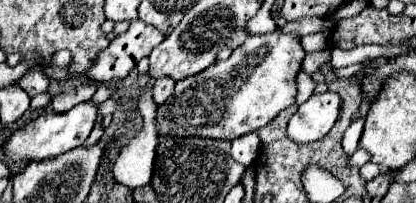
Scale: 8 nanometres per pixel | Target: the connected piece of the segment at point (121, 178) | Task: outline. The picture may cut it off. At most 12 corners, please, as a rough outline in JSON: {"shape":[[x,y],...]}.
{"shape":[[154,79],[140,95],[144,127],[114,161],[114,181],[150,183],[158,145]]}

